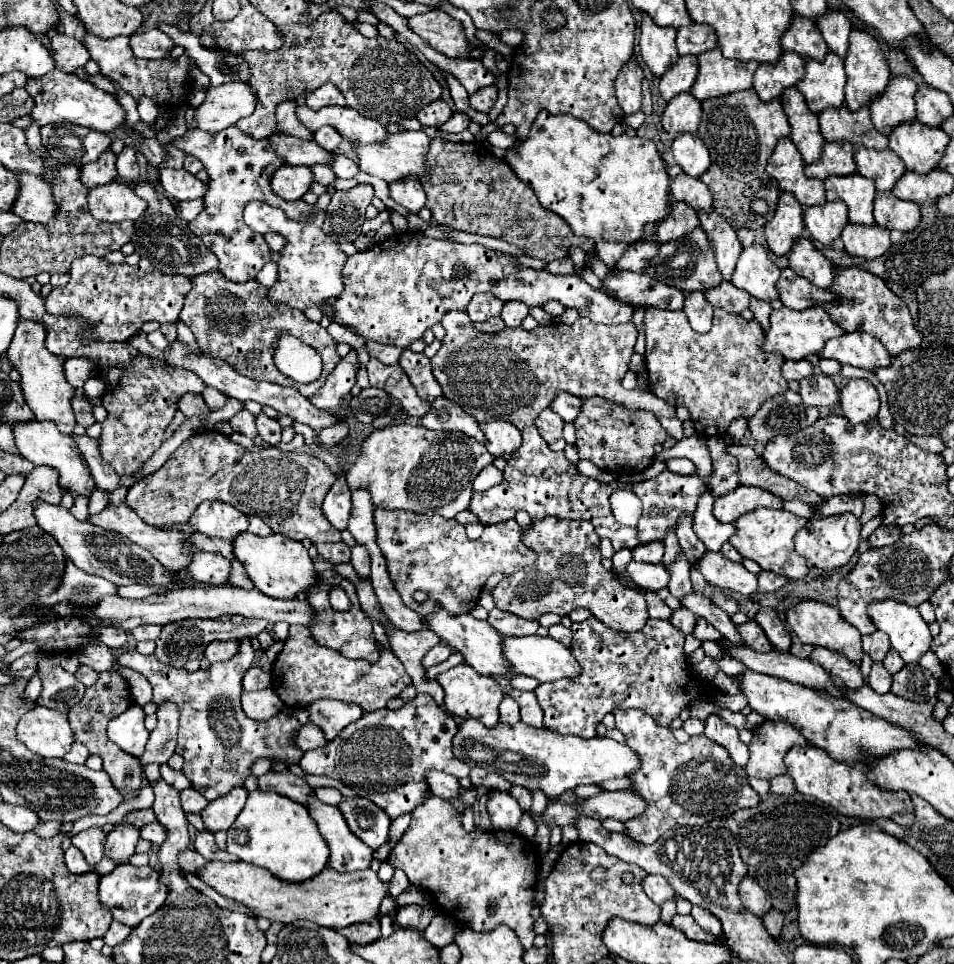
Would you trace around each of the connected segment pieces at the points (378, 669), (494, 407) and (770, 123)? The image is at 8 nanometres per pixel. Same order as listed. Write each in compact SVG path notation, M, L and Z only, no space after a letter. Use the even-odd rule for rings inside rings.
M301 625L289 627L283 651L277 655L271 671L273 691L291 709L305 709L317 699L337 699L343 703L355 703L363 711L375 711L387 707L387 703L393 697L399 697L407 685L411 685L411 679L389 649L381 647L381 659L375 665L361 659L347 659L341 653L319 645L309 629L301 629Z
M447 313L441 321L447 335L443 339L441 349L437 355L431 358L432 372L437 383L443 389L443 395L451 401L455 401L465 413L469 413L477 421L489 421L489 419L505 419L517 425L517 429L529 427L535 423L541 409L549 407L553 403L553 397L557 391L571 393L575 397L605 397L607 401L613 401L617 405L625 405L625 409L645 409L651 411L659 423L667 429L671 437L677 441L683 437L681 421L675 415L675 409L661 401L651 391L627 390L621 387L623 375L629 371L629 359L633 355L633 345L637 341L637 329L633 323L629 325L603 325L593 323L589 319L579 317L571 327L563 323L551 323L551 325L537 325L533 331L527 331L523 327L517 329L501 329L497 333L479 333L473 325L467 313Z
M755 89L703 101L699 137L707 145L711 153L711 161L719 165L721 171L733 179L741 179L741 181L759 179L765 171L767 159L771 157L777 141L789 135L791 135L791 127L787 123L787 115L783 113L781 101L775 99L763 103L759 101Z

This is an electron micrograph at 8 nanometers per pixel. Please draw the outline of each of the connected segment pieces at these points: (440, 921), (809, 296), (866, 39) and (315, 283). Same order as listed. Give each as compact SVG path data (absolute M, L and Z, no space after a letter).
M437 914L433 917L431 925L423 931L423 937L433 943L435 947L445 947L453 943L455 937L456 926L454 920L446 915Z
M789 267L781 271L777 289L779 289L779 295L781 295L779 299L783 301L783 305L789 309L795 309L795 311L803 311L803 309L819 305L819 303L839 301L839 297L835 293L831 293L829 289L815 287L811 281L805 281L797 273L793 273Z
M851 31L849 37L851 45L845 57L845 71L847 71L847 85L845 85L845 105L849 111L857 111L865 105L871 103L873 97L885 93L887 85L889 85L889 67L887 61L883 57L883 51L879 47L879 43L865 31Z
M251 201L249 205L245 205L243 219L253 231L259 231L259 233L277 231L287 239L287 245L283 247L281 259L279 259L279 279L269 289L269 297L273 303L279 301L289 307L305 309L309 305L317 305L319 301L337 299L341 295L341 289L343 289L341 269L348 256L340 249L333 237L321 231L321 223L325 219L323 211L317 211L313 215L313 223L305 225L305 223L295 223L287 219L281 209L275 209L261 201Z

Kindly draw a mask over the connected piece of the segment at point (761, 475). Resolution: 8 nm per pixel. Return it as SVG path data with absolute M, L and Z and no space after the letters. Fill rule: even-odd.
M731 445L731 447L727 447L727 453L735 455L739 461L741 485L755 485L755 487L767 489L783 499L799 499L809 505L817 505L817 501L825 501L821 495L797 485L793 479L787 479L787 477L771 471L765 465L765 461L755 455L755 451L751 447Z

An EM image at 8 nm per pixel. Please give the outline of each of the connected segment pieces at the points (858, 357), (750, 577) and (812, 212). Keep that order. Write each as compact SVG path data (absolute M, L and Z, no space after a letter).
M847 333L843 337L831 339L827 341L819 357L835 359L839 363L847 363L867 371L889 367L893 361L885 345L881 345L881 341L875 341L867 333Z
M707 551L703 559L697 563L697 569L703 573L707 583L719 589L737 591L743 595L757 593L757 575L747 571L741 563L729 561L721 551Z
M843 201L807 207L803 213L803 219L805 219L805 229L809 231L809 235L825 247L831 247L835 239L839 239L845 223L849 223Z

